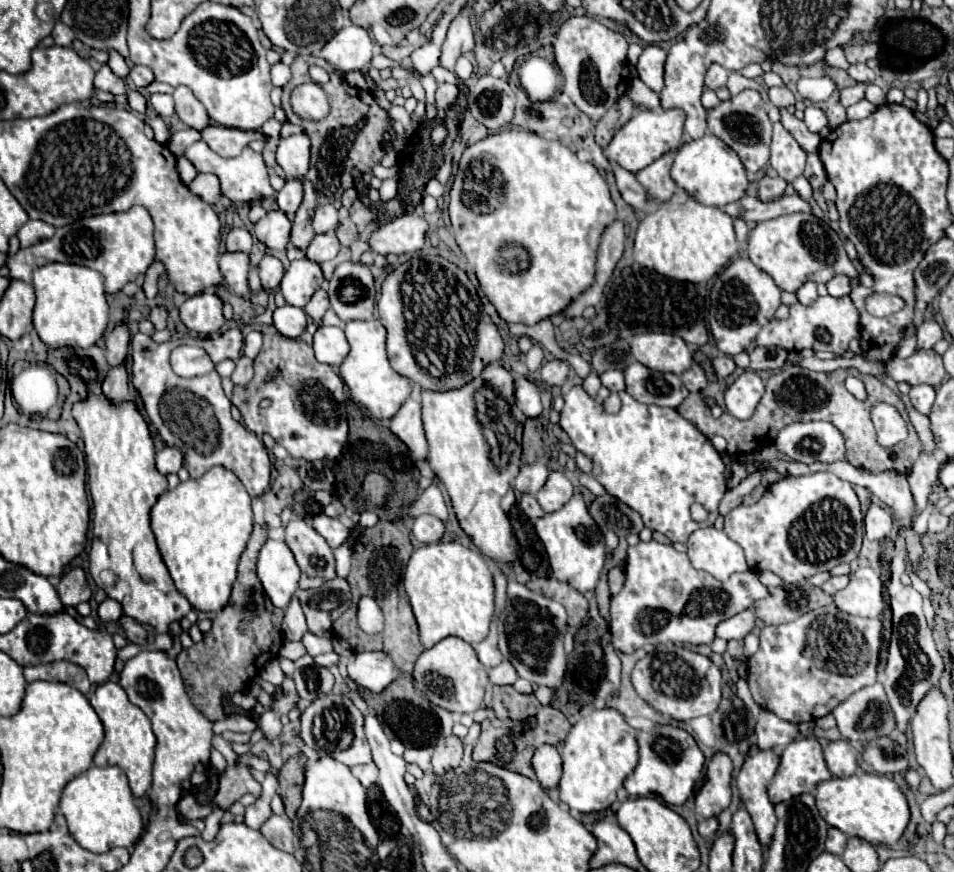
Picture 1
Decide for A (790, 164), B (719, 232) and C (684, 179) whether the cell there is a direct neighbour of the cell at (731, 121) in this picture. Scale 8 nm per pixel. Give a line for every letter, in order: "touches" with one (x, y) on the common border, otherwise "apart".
A: touches (769, 144)
B: apart
C: touches (732, 150)

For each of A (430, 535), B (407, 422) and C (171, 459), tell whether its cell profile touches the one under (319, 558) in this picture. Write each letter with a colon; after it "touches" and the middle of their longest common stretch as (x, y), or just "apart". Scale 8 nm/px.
A: apart
B: apart
C: apart

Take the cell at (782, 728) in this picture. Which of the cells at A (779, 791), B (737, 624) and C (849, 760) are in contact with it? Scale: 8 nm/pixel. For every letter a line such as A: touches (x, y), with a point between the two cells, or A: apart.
A: touches (791, 741)
B: apart
C: apart

